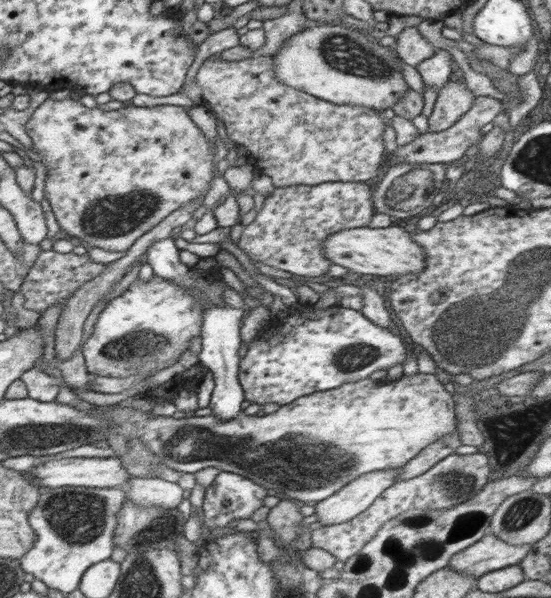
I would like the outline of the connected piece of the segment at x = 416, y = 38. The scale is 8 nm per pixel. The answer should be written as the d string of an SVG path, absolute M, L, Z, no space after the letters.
M406 27L397 37L397 53L403 63L417 67L435 56L437 49L419 33L418 27Z

